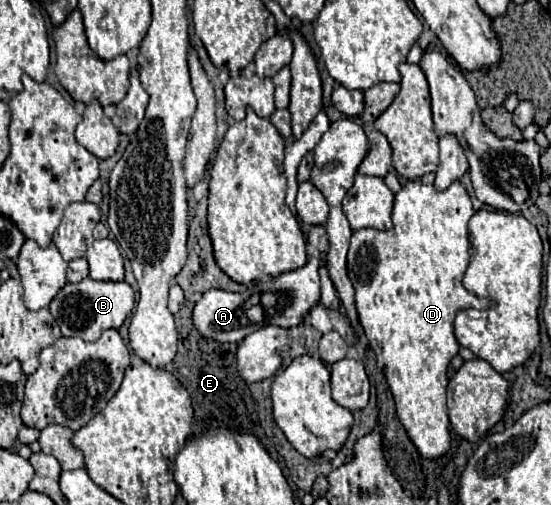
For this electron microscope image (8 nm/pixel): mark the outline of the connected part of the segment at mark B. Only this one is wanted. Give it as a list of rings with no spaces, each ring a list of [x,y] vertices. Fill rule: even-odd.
[[[87,277],[75,285],[67,283],[53,299],[49,309],[65,337],[81,337],[83,341],[97,341],[105,329],[119,329],[123,325],[127,315],[133,311],[133,301],[135,293],[129,287],[129,283],[93,281]]]

